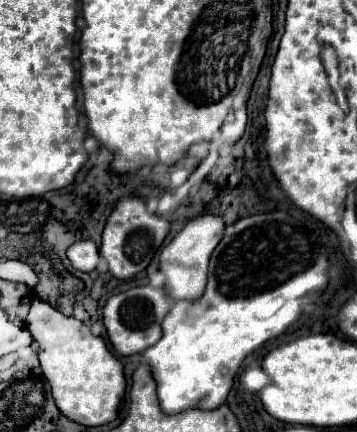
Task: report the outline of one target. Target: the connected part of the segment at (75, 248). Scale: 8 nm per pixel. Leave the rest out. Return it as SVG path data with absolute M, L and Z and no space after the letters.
M81 239L67 249L67 257L77 271L91 273L99 265L99 249L93 239Z

